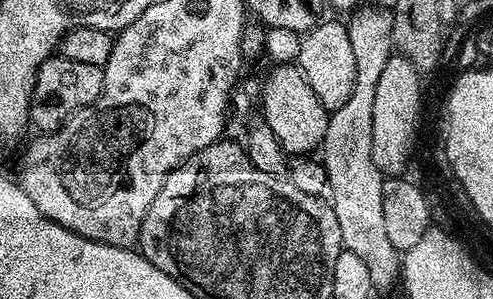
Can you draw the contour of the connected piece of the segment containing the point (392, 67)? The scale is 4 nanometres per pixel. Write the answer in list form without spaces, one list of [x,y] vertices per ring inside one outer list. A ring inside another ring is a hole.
[[[400,55],[390,56],[375,83],[375,101],[371,103],[371,155],[375,165],[396,170],[408,153],[410,121],[416,112],[418,82],[409,69],[410,61]]]

